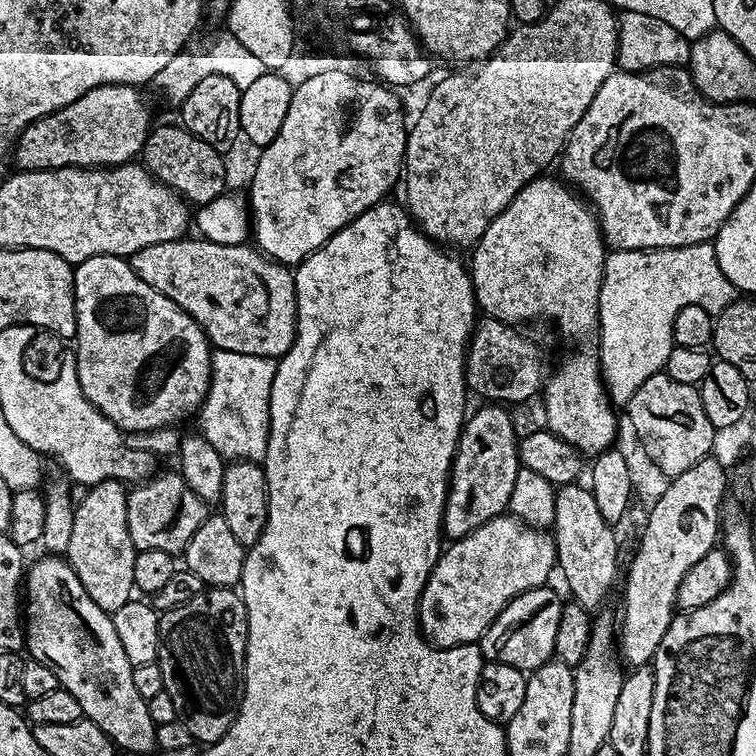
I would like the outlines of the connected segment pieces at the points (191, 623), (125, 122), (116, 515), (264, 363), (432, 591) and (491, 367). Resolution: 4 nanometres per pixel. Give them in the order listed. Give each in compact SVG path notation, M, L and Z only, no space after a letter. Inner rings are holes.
M205 587L204 591L199 592L194 598L190 598L190 602L182 602L182 606L178 606L174 610L165 612L160 617L156 665L158 665L162 670L164 692L166 694L170 694L170 698L174 702L174 710L176 711L176 719L179 727L184 727L194 739L201 740L201 745L207 746L214 742L218 742L218 738L222 738L222 734L226 734L234 722L236 709L238 707L238 674L243 673L244 671L244 655L246 654L247 641L248 611L244 605L243 596L240 595L239 591L237 591L235 587Z
M107 84L90 90L85 99L74 102L49 116L36 120L16 138L14 164L25 172L43 168L115 168L117 164L135 161L143 153L144 143L154 119L139 87L130 84Z
M103 480L91 485L85 492L88 493L75 505L74 530L70 530L70 546L66 559L71 564L74 574L78 574L78 582L82 582L86 594L90 594L94 602L98 602L103 612L111 614L126 606L126 602L134 596L134 560L137 551L130 542L130 530L126 526L129 489L120 480Z
M213 351L212 381L198 413L198 432L225 461L263 461L268 445L270 386L274 386L276 361L274 356Z
M511 514L495 516L460 540L451 541L441 551L432 573L424 583L418 605L418 619L424 639L438 648L476 644L512 599L531 588L545 587L549 583L548 575L556 567L556 542L547 531L526 528Z
M484 316L477 319L476 327L472 330L472 336L468 339L468 352L464 355L464 379L467 387L472 388L481 396L484 402L499 402L504 406L520 406L532 395L539 393L546 383L546 371L544 372L544 356L536 349L532 340L523 336L519 327L504 324L501 320L495 320L493 316Z

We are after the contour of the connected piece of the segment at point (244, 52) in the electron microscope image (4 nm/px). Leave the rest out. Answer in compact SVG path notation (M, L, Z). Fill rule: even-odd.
M222 32L211 42L196 47L193 45L179 52L174 58L170 58L165 69L160 70L152 79L151 87L164 93L165 98L173 107L178 108L190 96L190 91L194 90L203 78L208 78L211 74L229 78L242 91L265 73L267 73L267 68L253 53L249 52L232 34Z

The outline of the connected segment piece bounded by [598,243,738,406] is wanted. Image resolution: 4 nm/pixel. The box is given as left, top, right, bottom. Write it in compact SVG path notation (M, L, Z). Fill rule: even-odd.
M711 243L682 246L681 248L665 246L653 248L650 252L643 252L642 250L609 251L604 258L604 277L600 287L600 326L598 329L600 344L598 343L598 355L600 358L600 375L604 378L604 386L608 390L608 398L613 405L626 406L630 402L630 398L634 398L634 390L638 390L638 386L642 386L642 382L646 382L646 378L650 378L656 372L664 371L666 358L670 358L670 350L674 347L672 342L674 318L678 314L678 310L682 310L682 306L702 306L702 310L715 314L737 299L737 296L738 289L730 283L726 274L722 274L722 270L718 266L715 247Z

